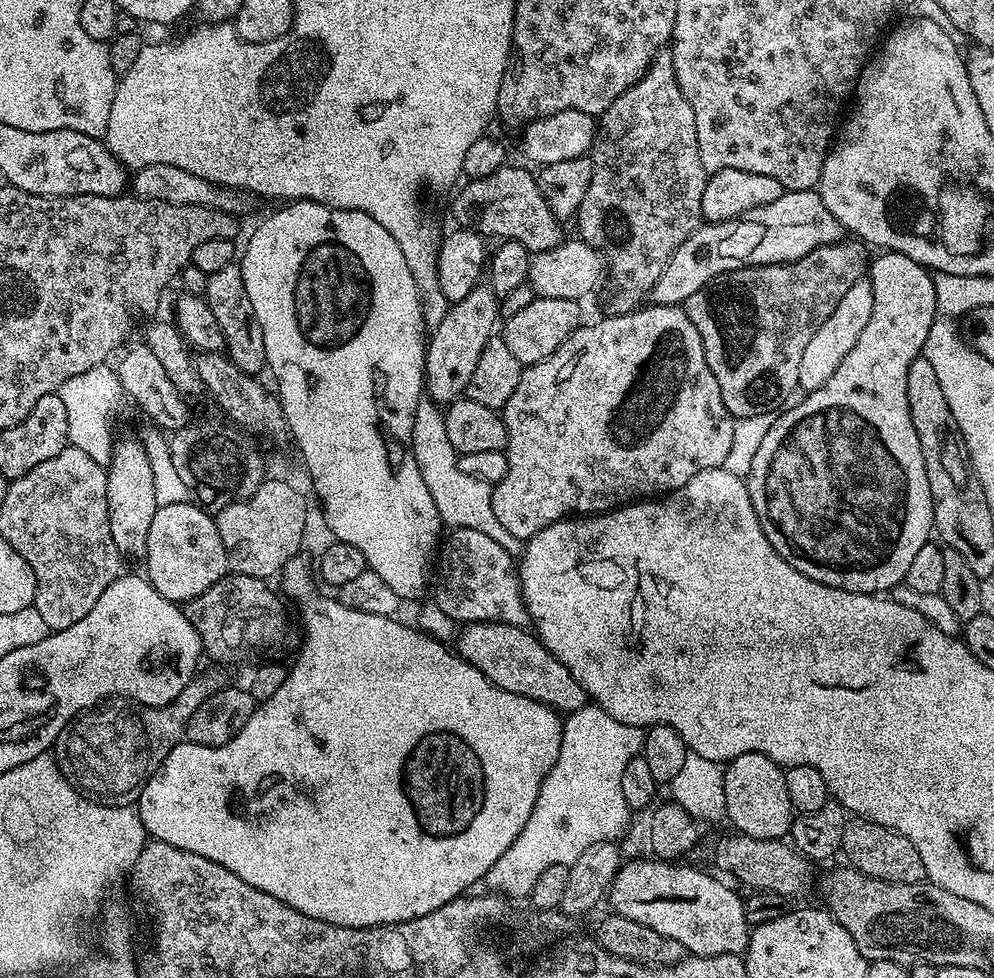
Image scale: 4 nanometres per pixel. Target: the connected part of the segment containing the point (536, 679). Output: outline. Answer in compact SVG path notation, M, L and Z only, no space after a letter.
M478 621L465 623L459 630L460 637L454 643L456 655L478 669L496 688L537 700L560 714L574 712L589 703L588 693L570 670L527 627Z

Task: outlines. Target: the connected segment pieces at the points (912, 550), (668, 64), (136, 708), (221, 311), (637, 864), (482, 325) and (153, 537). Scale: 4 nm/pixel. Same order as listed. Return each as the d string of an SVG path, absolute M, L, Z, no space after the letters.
M884 250L877 256L880 257L878 257L877 260L875 257L870 264L870 279L872 281L872 289L874 290L874 310L870 314L870 322L866 322L866 326L862 329L862 335L858 337L858 342L854 342L850 354L846 354L846 358L842 358L842 366L838 366L838 370L834 370L834 374L830 374L830 378L826 378L824 385L818 390L807 393L803 398L800 398L804 400L798 401L789 412L781 411L779 415L777 415L774 426L770 426L770 431L767 432L766 438L762 438L762 446L758 446L758 454L754 454L754 462L750 466L750 474L746 478L746 483L748 485L748 493L750 494L750 502L758 514L758 522L762 526L762 530L766 534L770 546L774 546L774 550L778 550L778 554L782 554L782 558L786 558L786 562L790 562L790 566L794 566L794 570L806 574L806 578L814 578L826 586L834 586L835 588L846 590L847 592L888 594L891 593L896 585L904 583L904 575L906 574L906 570L910 570L911 560L918 555L918 550L922 550L924 544L929 543L930 537L934 532L930 482L926 478L926 466L922 458L922 446L918 442L918 434L914 434L914 422L910 422L910 406L906 402L906 374L910 370L910 362L923 353L926 334L930 334L930 326L937 320L938 313L936 310L936 299L934 298L933 273L929 271L929 269L923 268L918 262L914 262L914 258L906 258L906 254L902 254L901 252L889 252Z
M662 50L652 60L652 65L645 70L638 82L634 82L634 86L627 88L621 96L614 98L612 103L603 116L598 120L598 131L595 143L590 151L590 159L595 165L590 178L590 186L586 190L586 198L582 198L582 206L576 211L574 224L580 227L578 232L579 239L585 240L591 248L595 248L601 257L606 261L606 272L610 277L612 275L612 308L613 313L631 312L641 307L640 300L649 295L652 287L658 282L658 278L662 278L662 272L666 270L666 266L670 262L670 258L674 254L674 250L678 250L678 246L682 246L682 242L686 242L686 238L690 238L690 234L702 223L702 190L706 190L706 182L709 173L702 166L702 158L698 150L698 134L694 126L694 110L690 110L690 102L686 102L686 98L682 94L682 90L678 86L678 78L674 74L674 62L672 61L672 53L668 50Z
M197 671L186 686L186 690L182 690L182 694L178 694L178 698L174 698L174 702L161 708L137 704L135 700L127 698L109 698L95 704L93 708L85 708L84 711L79 712L68 723L63 737L54 745L56 762L62 766L62 771L68 781L85 794L98 792L104 795L101 797L115 798L121 805L135 805L138 800L137 793L144 787L145 782L160 769L166 754L172 747L185 739L190 714L194 714L194 710L198 710L198 706L202 706L202 702L206 702L206 698L210 698L218 690L229 687L230 680L226 673L204 671Z
M233 262L222 266L222 270L209 272L208 284L204 287L203 295L208 301L208 309L214 314L224 335L228 359L233 360L243 372L263 373L268 362L266 346L262 342L262 326L258 326L254 306L250 306L250 294L246 294L243 267Z
M647 859L621 863L610 889L611 911L615 915L634 918L634 922L642 922L642 926L650 926L650 930L658 930L658 934L666 934L666 938L682 942L685 953L694 956L742 954L748 949L750 925L746 922L741 893L696 868L679 868L681 865L676 862Z
M481 282L466 294L466 298L462 298L462 302L451 305L446 318L442 318L438 327L431 329L424 354L424 387L427 399L432 403L447 406L467 393L474 366L478 366L478 358L482 350L486 350L486 342L497 331L501 319L500 305L494 290Z
M195 502L157 507L154 519L150 521L150 534L146 537L146 550L142 563L148 567L146 579L154 586L154 590L158 590L158 594L162 594L162 598L179 605L198 598L198 594L210 590L210 586L214 586L214 582L218 582L230 572L226 558L226 546L222 546L222 538L218 534L215 519Z

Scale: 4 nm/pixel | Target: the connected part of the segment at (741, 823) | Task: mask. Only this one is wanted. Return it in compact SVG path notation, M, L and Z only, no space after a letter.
M757 752L742 754L727 761L724 769L726 782L727 823L732 823L737 833L750 838L779 840L789 835L794 819L790 794L786 791L785 769Z

